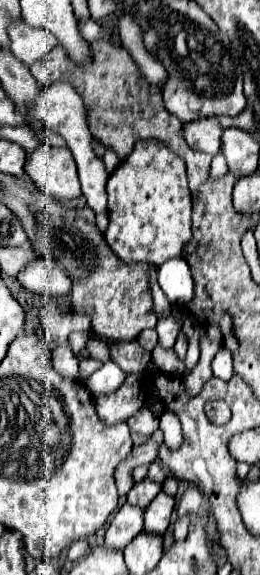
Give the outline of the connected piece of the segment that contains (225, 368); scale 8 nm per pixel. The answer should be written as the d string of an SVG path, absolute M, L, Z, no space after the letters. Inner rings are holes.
M220 348L220 352L214 356L212 370L214 370L214 376L222 380L230 380L234 368L232 368L232 354L226 348Z

